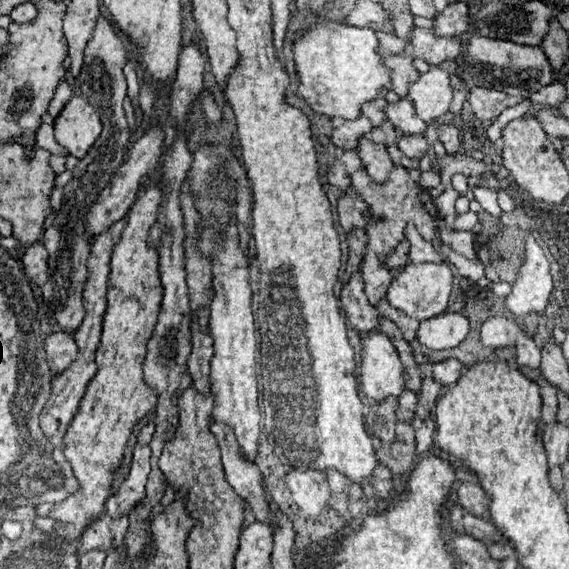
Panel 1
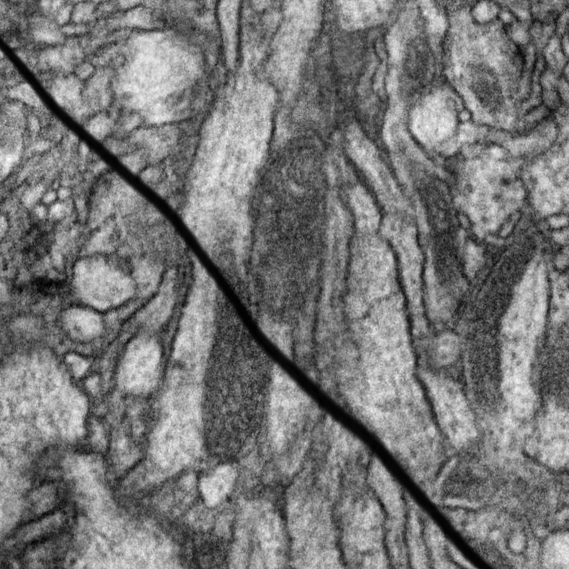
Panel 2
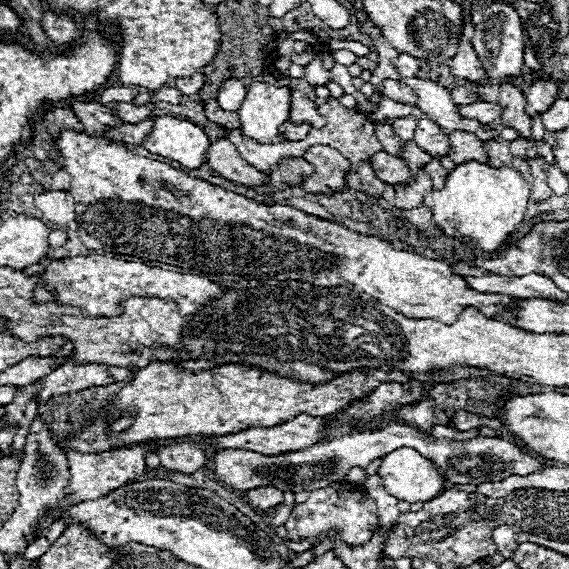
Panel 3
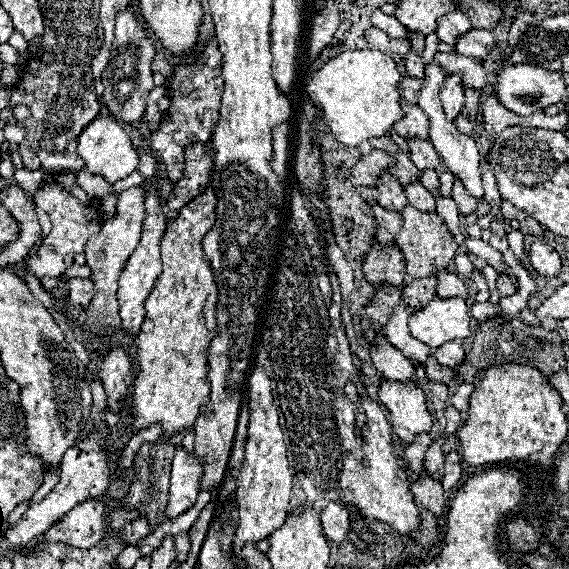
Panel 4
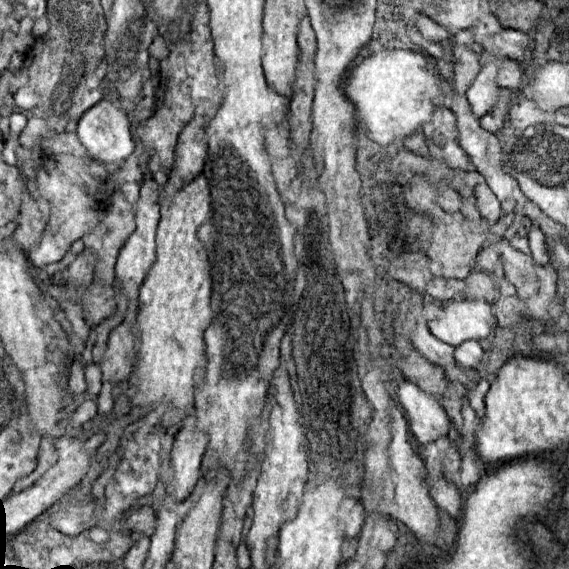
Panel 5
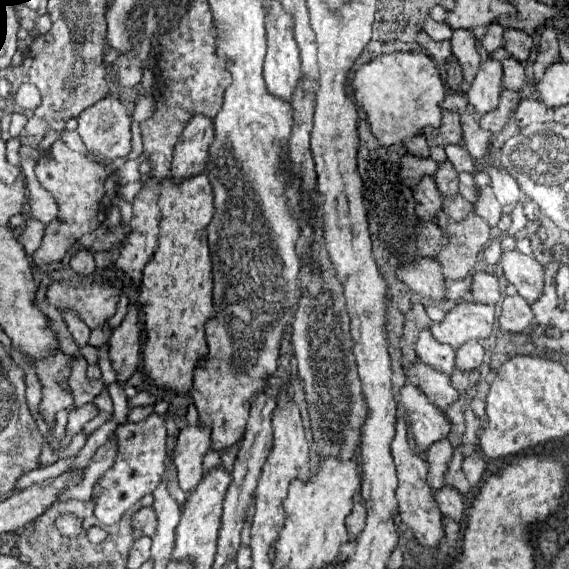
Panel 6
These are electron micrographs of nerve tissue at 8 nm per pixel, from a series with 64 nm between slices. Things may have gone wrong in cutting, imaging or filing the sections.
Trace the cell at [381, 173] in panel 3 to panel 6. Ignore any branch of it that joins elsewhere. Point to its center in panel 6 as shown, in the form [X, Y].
[428, 198]

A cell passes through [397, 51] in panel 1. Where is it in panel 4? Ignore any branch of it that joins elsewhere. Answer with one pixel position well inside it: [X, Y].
[411, 88]

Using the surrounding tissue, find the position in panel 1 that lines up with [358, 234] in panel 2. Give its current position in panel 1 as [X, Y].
[151, 230]

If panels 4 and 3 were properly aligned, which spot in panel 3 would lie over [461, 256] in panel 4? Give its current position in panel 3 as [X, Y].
[330, 90]

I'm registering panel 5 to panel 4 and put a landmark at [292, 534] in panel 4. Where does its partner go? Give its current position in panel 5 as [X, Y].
[304, 529]

